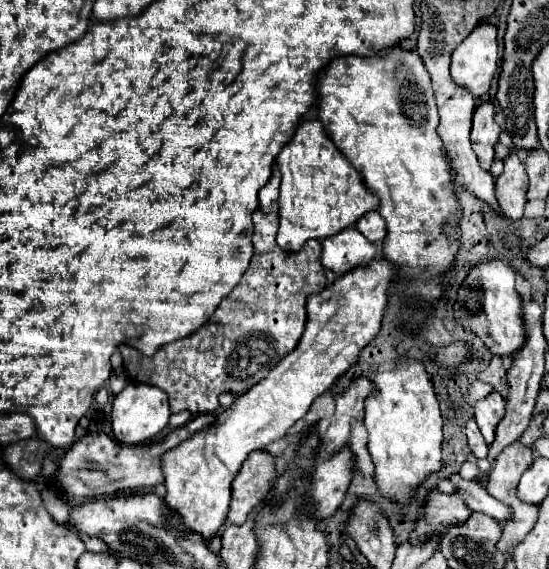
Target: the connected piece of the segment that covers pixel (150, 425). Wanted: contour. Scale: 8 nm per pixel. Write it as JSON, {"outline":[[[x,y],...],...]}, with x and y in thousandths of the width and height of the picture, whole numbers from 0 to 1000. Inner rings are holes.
{"outline":[[[235,675],[224,689],[217,689],[206,703],[202,749],[206,763],[224,780],[257,780],[264,773],[282,770],[308,745],[308,710],[301,689],[275,675]]]}

